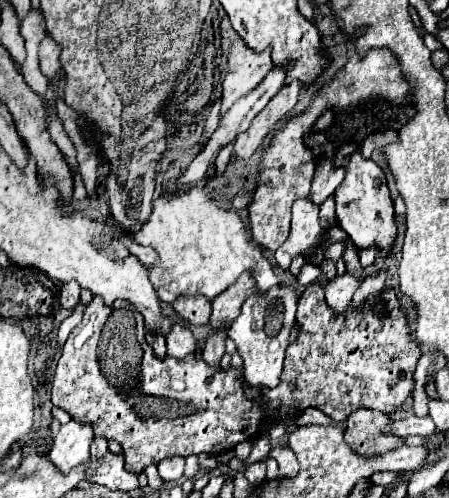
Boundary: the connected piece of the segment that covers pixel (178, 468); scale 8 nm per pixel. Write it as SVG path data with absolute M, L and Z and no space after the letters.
M172 456L172 458L166 458L158 464L158 470L160 470L160 476L166 480L166 482L176 482L182 478L182 470L184 470L184 458L180 456Z

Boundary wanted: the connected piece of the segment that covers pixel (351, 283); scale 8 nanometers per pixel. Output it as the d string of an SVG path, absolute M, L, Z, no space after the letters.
M350 274L334 276L332 280L328 280L328 284L324 288L326 290L326 302L330 304L330 308L334 312L342 312L352 302L352 294L356 292L358 286L360 286L358 276L350 276Z

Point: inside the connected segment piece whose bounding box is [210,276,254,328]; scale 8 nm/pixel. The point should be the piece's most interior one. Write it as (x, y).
(225, 308)

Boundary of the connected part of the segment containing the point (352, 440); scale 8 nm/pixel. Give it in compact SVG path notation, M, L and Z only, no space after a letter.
M356 410L346 420L346 432L344 440L350 444L350 448L362 456L370 454L384 454L398 446L402 446L400 436L386 436L380 432L384 424L390 422L388 414L382 414L378 410Z

